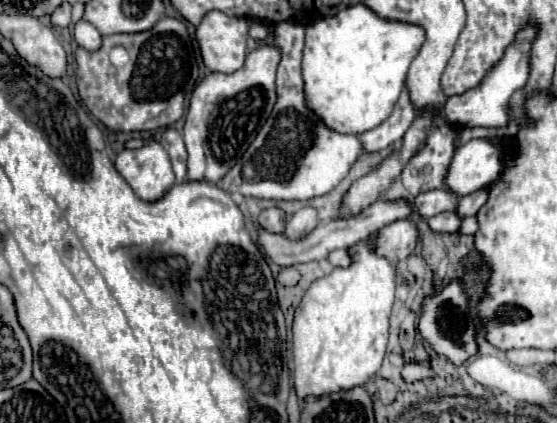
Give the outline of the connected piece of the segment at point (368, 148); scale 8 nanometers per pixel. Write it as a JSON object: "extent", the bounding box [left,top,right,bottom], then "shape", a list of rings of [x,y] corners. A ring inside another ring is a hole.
{"extent":[360,88,418,152],"shape":[[[404,88],[392,116],[378,128],[360,134],[360,140],[364,140],[364,152],[376,152],[398,142],[404,136],[404,132],[410,128],[410,124],[414,122],[416,112],[418,110],[408,96],[408,88]]]}

